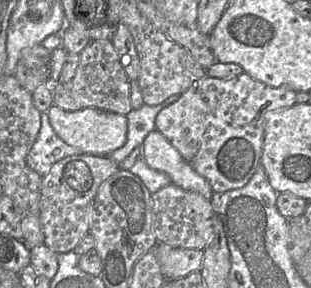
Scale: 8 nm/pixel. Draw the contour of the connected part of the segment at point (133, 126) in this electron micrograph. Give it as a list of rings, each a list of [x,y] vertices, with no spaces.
[[[175,94],[163,103],[155,106],[143,105],[140,109],[132,109],[127,115],[128,132],[125,144],[114,150],[108,157],[118,165],[138,146],[142,146],[146,136],[156,130],[156,118],[166,107],[174,104],[182,94]]]

